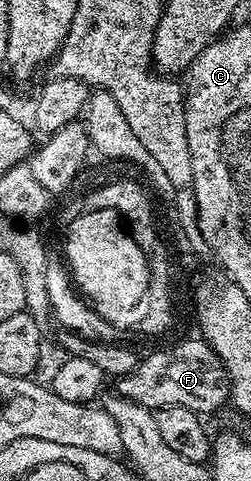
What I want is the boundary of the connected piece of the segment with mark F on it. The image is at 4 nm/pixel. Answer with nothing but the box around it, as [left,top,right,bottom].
[117,337,230,417]

